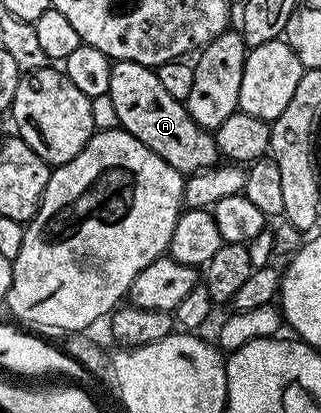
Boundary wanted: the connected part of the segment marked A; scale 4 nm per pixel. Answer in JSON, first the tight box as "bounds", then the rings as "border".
{"bounds":[108,61,219,175],"border":[[[116,61],[111,64],[110,70],[112,79],[108,95],[112,99],[112,107],[116,107],[116,119],[121,128],[140,139],[140,143],[144,143],[183,175],[211,168],[219,160],[213,132],[201,129],[192,115],[188,115],[185,104],[172,99],[172,95],[164,91],[157,72],[151,66]]]}

